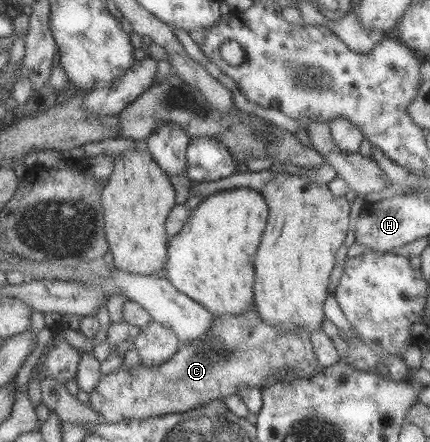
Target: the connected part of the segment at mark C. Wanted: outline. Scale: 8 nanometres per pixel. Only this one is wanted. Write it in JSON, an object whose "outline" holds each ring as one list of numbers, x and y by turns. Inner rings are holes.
{"outline":[[256,307,241,315,215,315,212,331,203,339,181,346,179,351,161,366,133,368,123,365,115,372,103,375,93,393,91,406,107,423,155,417,168,413,189,412,208,401,223,400,236,394,238,385,253,384,263,387,269,376,281,370,310,377,323,367,315,356,311,338,303,328,281,331,267,325,256,312]]}

